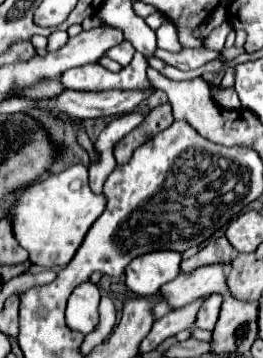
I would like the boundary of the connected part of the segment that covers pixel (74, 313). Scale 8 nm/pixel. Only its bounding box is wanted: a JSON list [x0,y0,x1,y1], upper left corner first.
[65,284,101,336]

